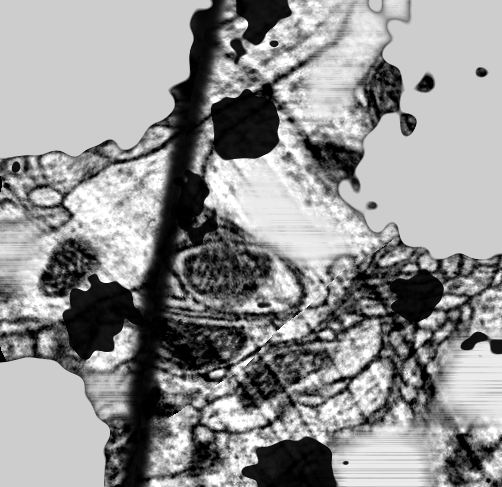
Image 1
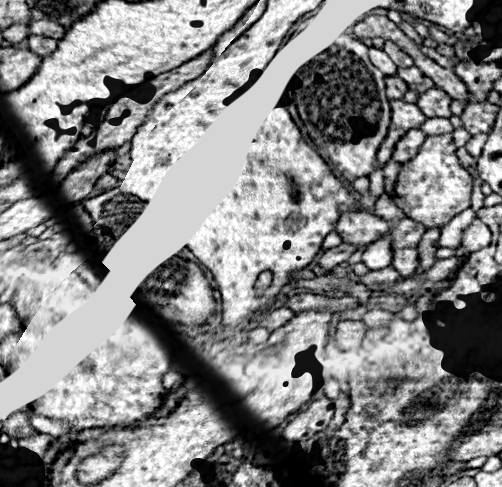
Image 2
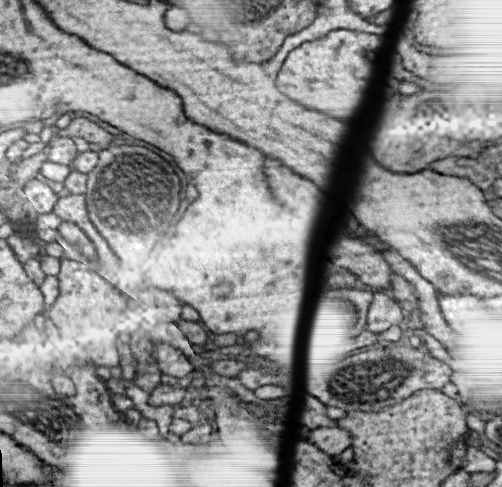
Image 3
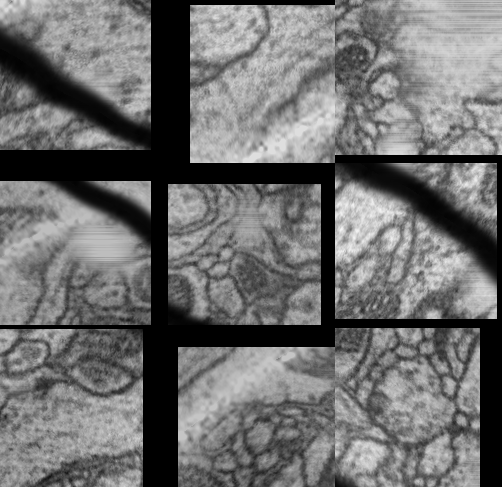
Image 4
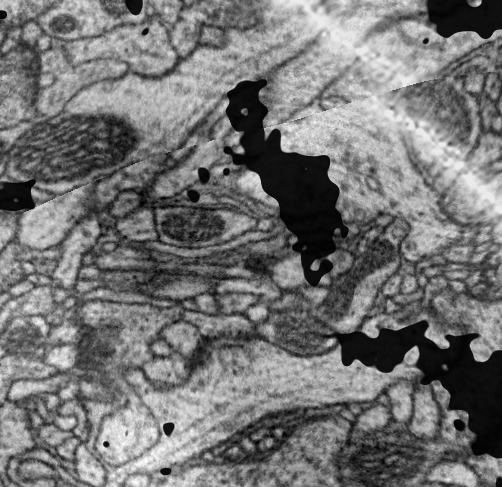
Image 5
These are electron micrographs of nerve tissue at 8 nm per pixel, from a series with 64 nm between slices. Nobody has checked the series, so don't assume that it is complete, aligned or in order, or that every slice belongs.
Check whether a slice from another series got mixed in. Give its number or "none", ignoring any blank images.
none

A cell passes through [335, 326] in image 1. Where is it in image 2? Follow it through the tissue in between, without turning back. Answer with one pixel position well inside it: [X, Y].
[279, 318]

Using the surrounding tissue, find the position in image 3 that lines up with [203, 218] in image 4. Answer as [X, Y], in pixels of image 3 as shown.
[414, 43]

